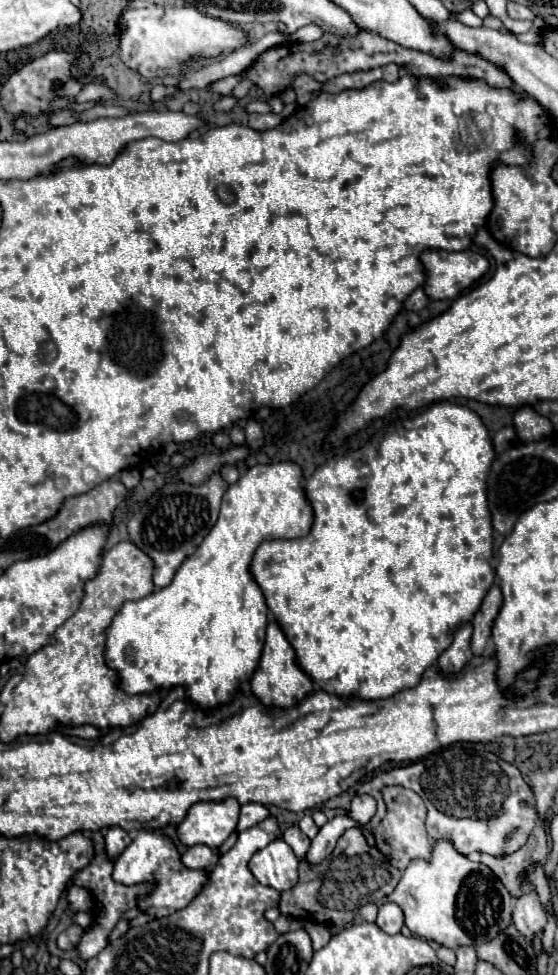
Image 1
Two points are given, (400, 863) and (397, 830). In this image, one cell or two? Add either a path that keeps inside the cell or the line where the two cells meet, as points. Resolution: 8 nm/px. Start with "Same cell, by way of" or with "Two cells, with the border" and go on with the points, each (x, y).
Same cell, by way of (394, 849)

